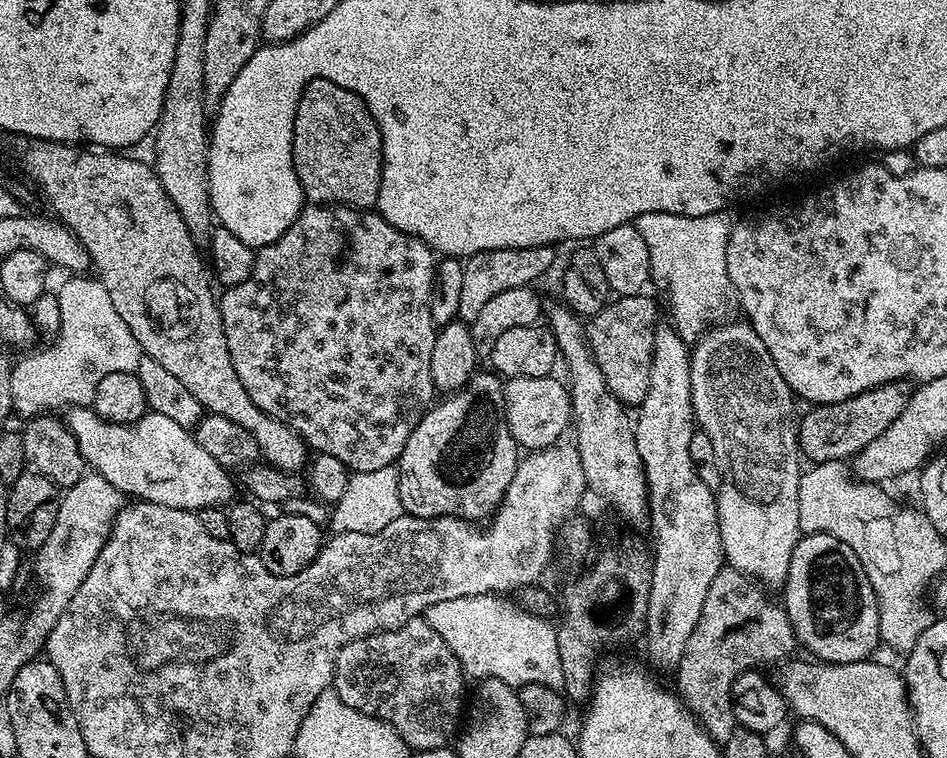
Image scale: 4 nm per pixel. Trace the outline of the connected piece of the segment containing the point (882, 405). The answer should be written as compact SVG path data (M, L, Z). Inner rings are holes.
M883 384L854 398L842 402L830 402L809 407L808 413L798 420L798 443L800 455L812 464L835 464L847 461L868 446L908 404L909 393L904 392L905 385Z

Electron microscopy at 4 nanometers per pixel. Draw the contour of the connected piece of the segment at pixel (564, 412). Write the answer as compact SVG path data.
M549 374L542 378L514 378L504 380L504 420L508 423L510 434L517 445L528 452L538 452L541 448L548 448L557 443L564 431L569 431L572 422L572 400L568 397L568 390L563 379L555 380L555 375Z

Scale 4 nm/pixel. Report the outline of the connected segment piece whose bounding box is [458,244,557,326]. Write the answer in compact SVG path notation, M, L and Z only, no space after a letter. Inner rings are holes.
M543 244L542 246L530 246L529 248L503 248L502 250L490 250L479 252L467 257L463 261L462 290L458 301L458 317L465 324L471 326L476 321L478 314L486 307L490 298L502 294L502 290L514 290L518 286L532 286L539 276L544 276L552 268L556 260L557 249Z

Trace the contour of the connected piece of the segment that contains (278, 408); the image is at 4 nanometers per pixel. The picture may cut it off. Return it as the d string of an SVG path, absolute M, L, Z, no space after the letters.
M305 203L296 221L277 240L256 252L250 278L246 278L246 282L238 282L238 286L233 288L224 288L218 296L226 346L230 346L230 362L234 362L234 370L238 370L242 386L246 386L246 394L254 398L254 406L290 425L309 449L338 458L338 462L342 462L353 473L381 470L395 465L410 434L434 403L430 354L434 354L434 338L438 326L432 321L430 314L430 294L432 283L436 281L437 263L437 257L426 242L398 230L390 222L386 222L379 211L345 208L335 204Z

